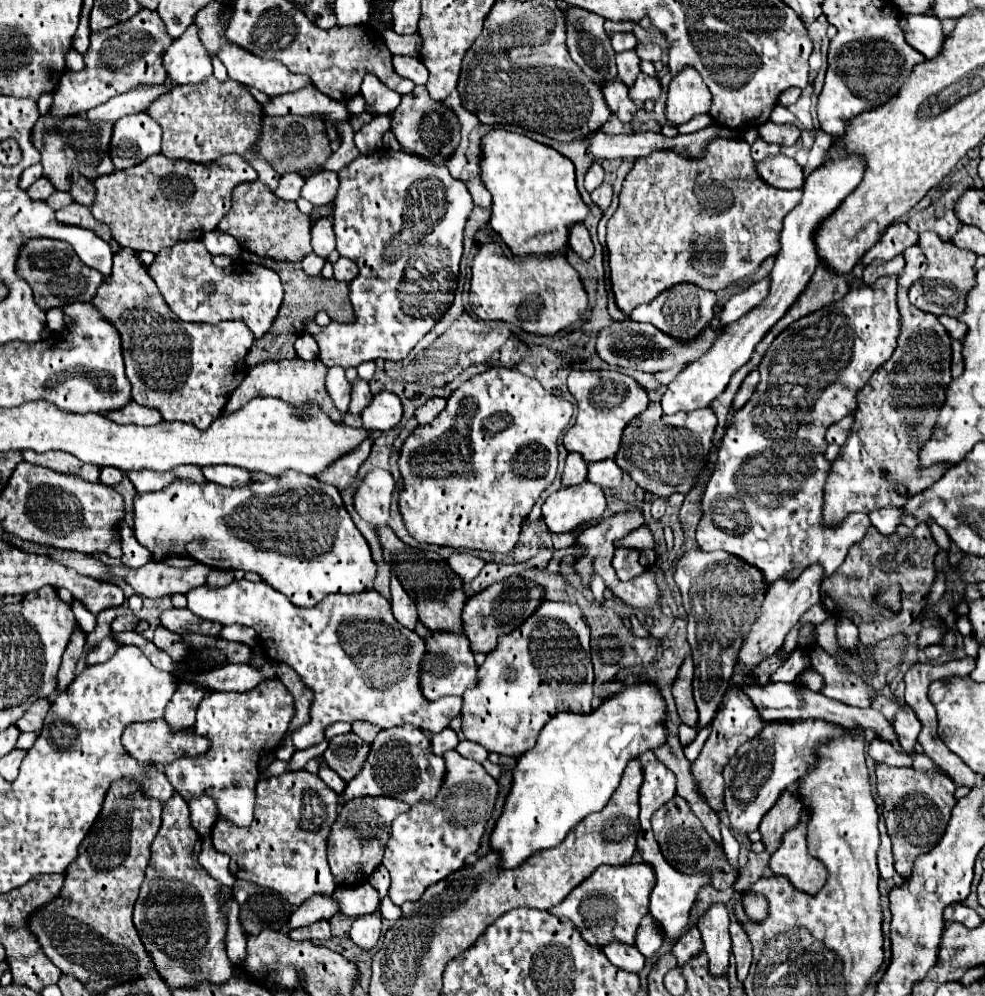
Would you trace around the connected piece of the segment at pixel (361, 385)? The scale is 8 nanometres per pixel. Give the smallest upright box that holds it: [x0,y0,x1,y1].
[348,379,372,415]

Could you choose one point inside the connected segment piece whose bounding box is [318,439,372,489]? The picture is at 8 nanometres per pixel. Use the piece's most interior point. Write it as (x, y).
(342, 474)

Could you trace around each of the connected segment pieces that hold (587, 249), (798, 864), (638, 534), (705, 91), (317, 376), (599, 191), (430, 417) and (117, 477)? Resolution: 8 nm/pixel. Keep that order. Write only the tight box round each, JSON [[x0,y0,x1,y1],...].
[[570,223,594,261],[770,809,826,893],[616,526,655,551],[666,67,710,125],[226,357,342,421],[592,183,612,209],[416,399,446,425],[100,467,124,487]]

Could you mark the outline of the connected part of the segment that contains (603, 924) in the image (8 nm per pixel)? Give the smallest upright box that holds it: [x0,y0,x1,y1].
[550,863,656,949]

